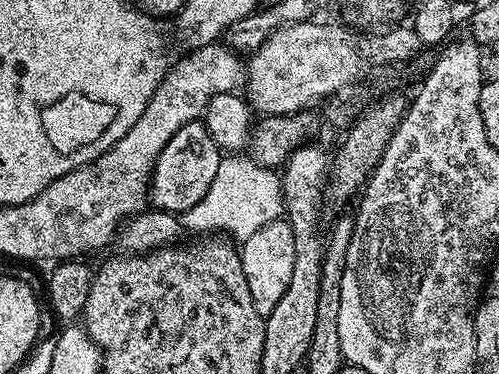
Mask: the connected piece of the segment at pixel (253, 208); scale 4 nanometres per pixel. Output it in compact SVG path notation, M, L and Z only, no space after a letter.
M244 155L223 156L206 195L192 208L179 214L181 226L197 233L224 232L238 241L248 239L260 227L283 214L284 191L281 176Z

